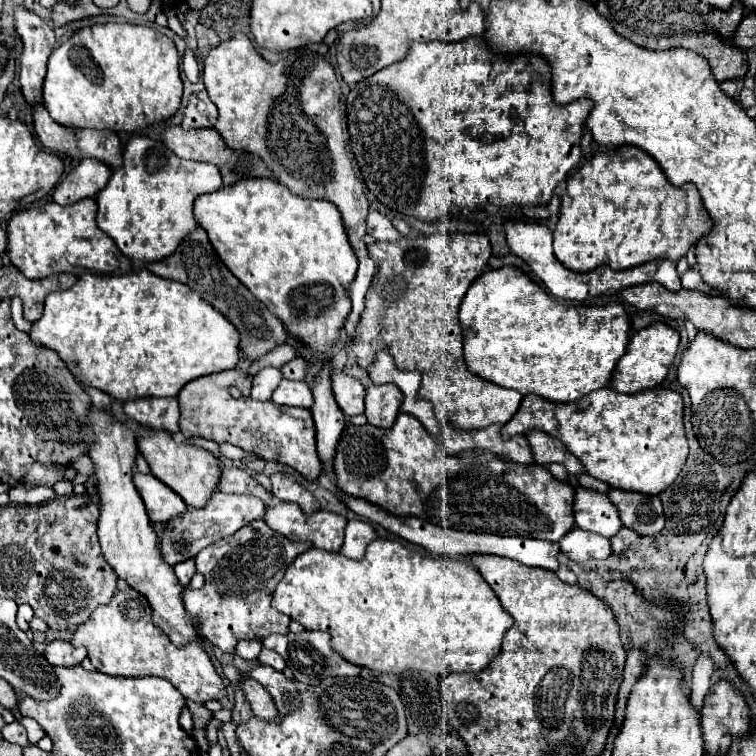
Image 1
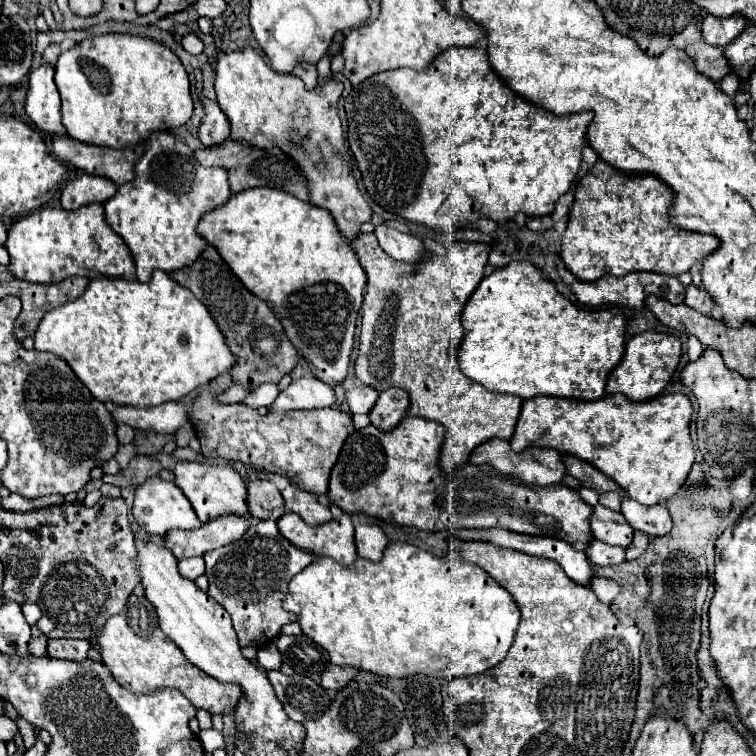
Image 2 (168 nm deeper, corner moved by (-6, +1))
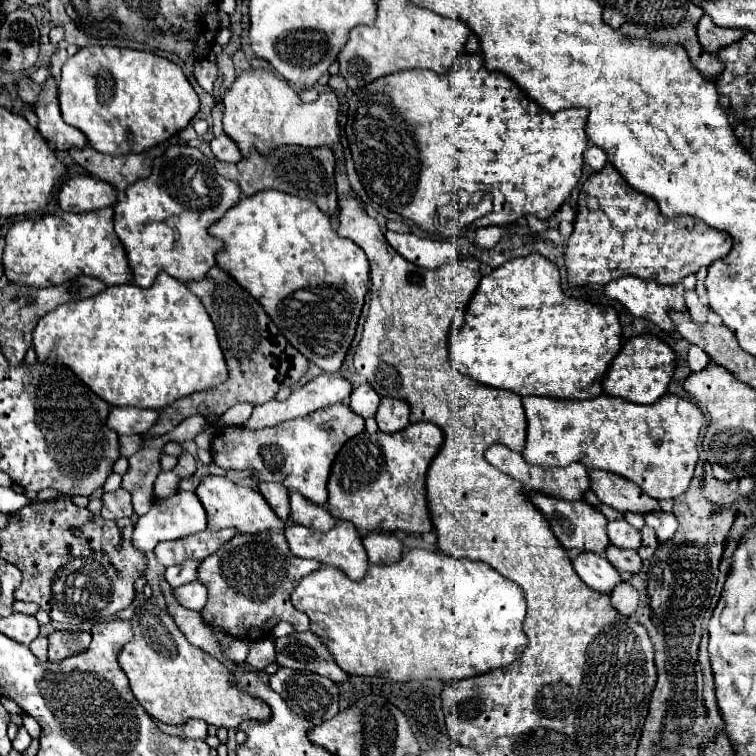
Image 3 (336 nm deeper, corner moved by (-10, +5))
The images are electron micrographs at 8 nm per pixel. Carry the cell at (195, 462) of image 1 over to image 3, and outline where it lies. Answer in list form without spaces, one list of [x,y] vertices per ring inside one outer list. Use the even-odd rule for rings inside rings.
[[[214,474],[202,476],[200,484],[196,486],[196,496],[208,514],[208,530],[234,526],[244,534],[256,534],[256,532],[264,532],[266,528],[270,530],[284,528],[284,522],[278,520],[278,516],[274,516],[272,508],[268,508],[268,502],[256,490],[248,486],[238,486],[224,476],[214,476]]]

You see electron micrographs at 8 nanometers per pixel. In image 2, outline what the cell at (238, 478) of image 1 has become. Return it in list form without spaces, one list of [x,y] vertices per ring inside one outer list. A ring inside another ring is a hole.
[[[270,480],[248,482],[248,508],[254,518],[280,520],[284,516],[284,500],[280,490]]]

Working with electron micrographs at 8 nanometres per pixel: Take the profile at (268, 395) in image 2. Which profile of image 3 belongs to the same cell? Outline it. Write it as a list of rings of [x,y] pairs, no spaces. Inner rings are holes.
[[[240,402],[240,404],[236,404],[236,406],[232,406],[232,408],[228,408],[226,410],[226,414],[222,414],[220,416],[220,422],[218,422],[218,426],[220,428],[224,428],[224,426],[230,426],[230,424],[236,424],[236,426],[240,426],[240,424],[244,424],[246,420],[248,420],[248,416],[252,414],[252,404],[248,404],[248,402]]]

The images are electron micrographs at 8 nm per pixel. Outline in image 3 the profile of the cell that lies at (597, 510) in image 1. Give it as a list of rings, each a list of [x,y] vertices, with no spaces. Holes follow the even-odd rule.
[[[622,518],[608,524],[608,538],[610,538],[610,544],[614,544],[618,548],[638,550],[638,546],[640,546],[640,530],[632,528]]]

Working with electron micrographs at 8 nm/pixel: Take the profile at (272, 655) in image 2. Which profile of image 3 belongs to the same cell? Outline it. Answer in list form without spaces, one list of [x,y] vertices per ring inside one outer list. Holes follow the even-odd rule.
[[[272,638],[250,642],[250,654],[248,654],[246,664],[250,664],[254,670],[260,672],[268,664],[272,664],[274,660],[276,660],[276,648],[274,648],[274,640]]]

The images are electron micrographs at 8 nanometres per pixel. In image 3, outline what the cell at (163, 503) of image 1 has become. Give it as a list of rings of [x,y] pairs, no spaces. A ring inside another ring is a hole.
[[[178,490],[176,494],[168,496],[168,498],[156,498],[152,508],[138,518],[136,526],[134,526],[134,536],[132,536],[132,544],[136,548],[140,548],[142,552],[154,550],[158,542],[162,540],[176,540],[182,536],[190,536],[196,532],[202,532],[206,528],[206,512],[198,500],[198,496],[194,492],[188,490]]]

